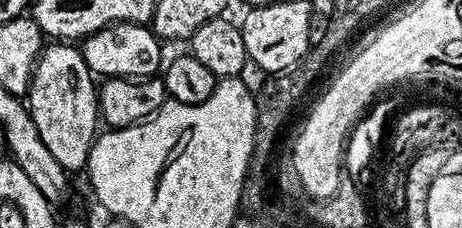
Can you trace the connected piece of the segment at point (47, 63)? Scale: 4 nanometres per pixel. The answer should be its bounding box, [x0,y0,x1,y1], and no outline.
[28,44,100,172]

